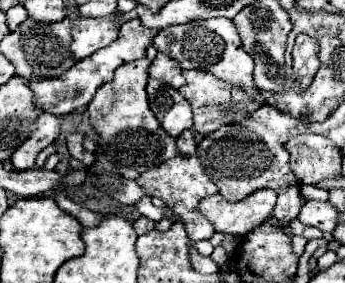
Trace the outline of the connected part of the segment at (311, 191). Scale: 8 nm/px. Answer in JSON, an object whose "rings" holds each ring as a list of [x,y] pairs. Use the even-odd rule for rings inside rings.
{"rings":[[[303,185],[300,188],[300,194],[306,200],[329,200],[329,192],[325,189],[320,189],[312,185]]]}

